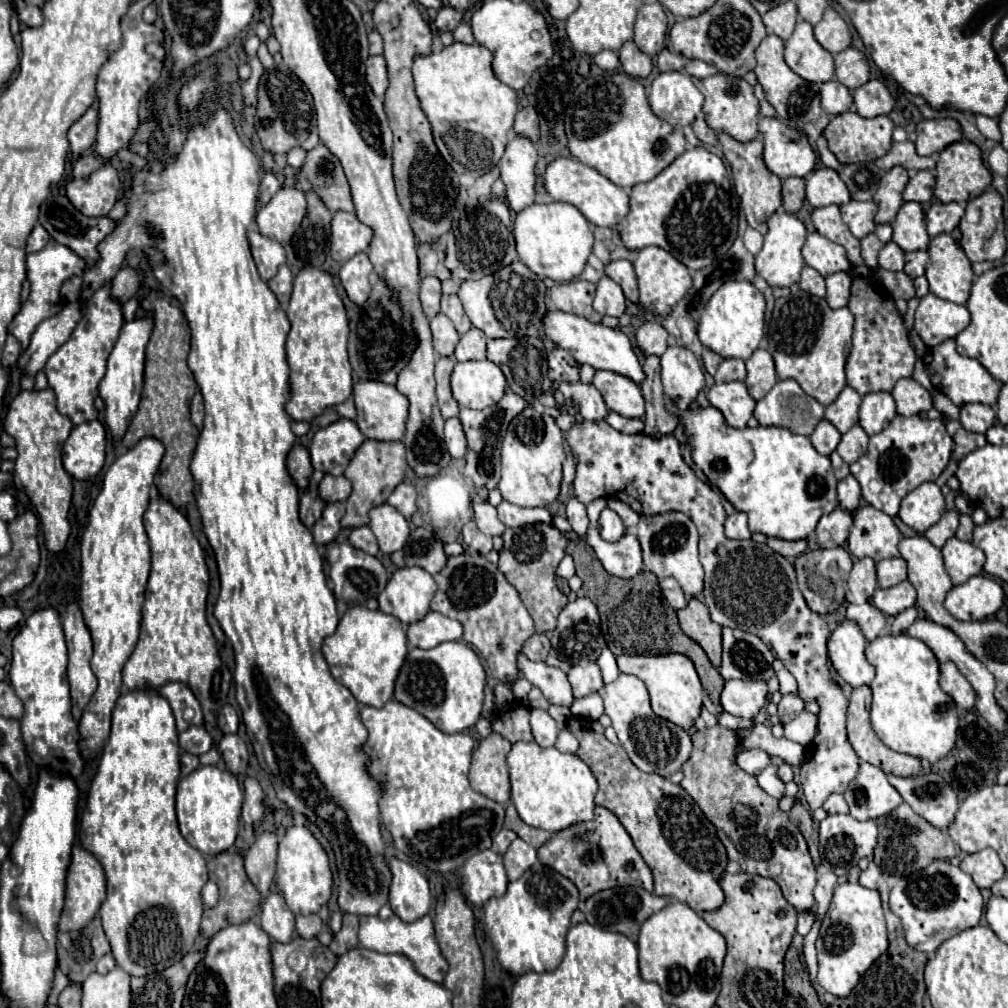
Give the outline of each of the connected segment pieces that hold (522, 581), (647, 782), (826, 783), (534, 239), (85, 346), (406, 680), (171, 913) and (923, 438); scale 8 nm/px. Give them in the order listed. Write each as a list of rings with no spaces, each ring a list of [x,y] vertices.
[[[536,523],[536,525],[506,529],[502,539],[504,539],[504,549],[500,551],[498,569],[516,587],[522,603],[526,605],[528,613],[536,623],[536,633],[552,631],[556,627],[556,617],[560,609],[568,603],[568,597],[556,587],[554,581],[554,571],[564,557],[568,539],[552,523]]]
[[[570,717],[564,725],[580,741],[576,755],[590,767],[598,781],[596,805],[612,811],[632,837],[636,849],[654,873],[654,893],[688,903],[698,913],[718,909],[724,903],[718,877],[726,869],[728,857],[716,837],[714,825],[704,817],[694,799],[670,779],[640,771],[620,745],[604,737],[604,727],[598,721]]]
[[[584,419],[566,433],[566,453],[578,461],[572,483],[578,501],[590,503],[598,497],[614,497],[640,515],[680,511],[694,521],[700,533],[700,563],[706,571],[704,599],[712,619],[722,627],[758,635],[796,677],[798,695],[804,701],[816,701],[820,705],[818,733],[812,745],[806,747],[800,769],[800,785],[810,809],[822,807],[832,793],[844,793],[858,771],[858,755],[846,737],[848,699],[828,667],[830,629],[820,615],[808,609],[796,585],[792,561],[768,549],[766,543],[756,545],[752,539],[734,541],[724,535],[726,511],[722,497],[686,465],[682,445],[674,435],[660,439],[646,433],[626,435],[606,421]]]
[[[546,203],[530,205],[516,213],[514,219],[514,239],[520,261],[538,277],[548,277],[556,283],[570,281],[578,277],[592,253],[592,229],[586,217],[570,203]]]
[[[104,283],[88,299],[82,301],[82,319],[78,321],[70,339],[56,349],[56,353],[48,359],[44,367],[48,385],[56,395],[58,411],[70,417],[74,425],[98,417],[98,411],[94,409],[94,399],[98,397],[98,383],[104,377],[106,359],[120,335],[122,325],[122,303],[112,297],[112,283]]]
[[[446,641],[434,649],[410,649],[396,679],[394,697],[428,717],[442,733],[458,733],[472,727],[482,709],[486,675],[478,655],[464,641]]]
[[[156,691],[124,693],[112,713],[112,733],[88,791],[88,803],[79,823],[78,836],[81,846],[104,867],[108,895],[100,907],[102,927],[118,967],[134,977],[144,977],[174,965],[194,947],[194,941],[200,935],[200,917],[204,911],[202,887],[208,881],[208,869],[202,853],[190,847],[180,835],[174,813],[178,779],[180,747],[168,701]]]
[[[896,415],[884,431],[870,437],[870,445],[866,431],[860,425],[854,425],[848,433],[842,435],[836,451],[846,463],[852,463],[850,473],[858,479],[864,501],[884,511],[886,515],[894,517],[900,509],[902,499],[912,489],[916,489],[926,481],[936,481],[938,475],[946,469],[954,451],[954,441],[940,419],[932,421],[932,419],[922,419],[920,415],[912,415],[912,417]]]

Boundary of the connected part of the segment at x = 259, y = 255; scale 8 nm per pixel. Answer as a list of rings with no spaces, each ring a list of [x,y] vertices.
[[[256,229],[248,231],[248,241],[250,241],[250,249],[252,249],[252,257],[256,261],[258,273],[264,281],[272,279],[278,273],[278,267],[286,261],[284,249],[280,243],[260,235]]]

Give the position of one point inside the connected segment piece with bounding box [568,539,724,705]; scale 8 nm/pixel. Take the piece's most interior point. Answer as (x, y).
(636, 604)

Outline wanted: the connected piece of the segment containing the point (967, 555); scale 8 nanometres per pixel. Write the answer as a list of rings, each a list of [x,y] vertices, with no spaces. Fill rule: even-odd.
[[[952,537],[942,547],[942,555],[944,555],[946,573],[950,575],[954,585],[962,585],[970,577],[982,573],[984,553],[978,547],[974,547],[972,543]]]

